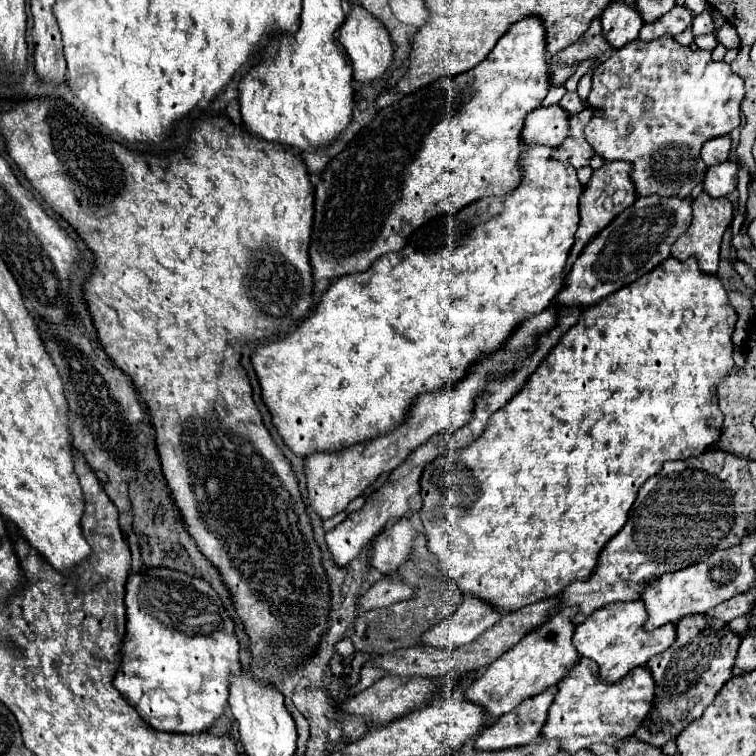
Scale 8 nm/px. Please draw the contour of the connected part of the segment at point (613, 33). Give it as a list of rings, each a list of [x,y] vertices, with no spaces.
[[[612,2],[604,10],[600,22],[602,34],[606,34],[606,40],[612,48],[622,48],[626,42],[632,42],[634,38],[638,38],[638,32],[642,28],[638,10],[622,2]]]

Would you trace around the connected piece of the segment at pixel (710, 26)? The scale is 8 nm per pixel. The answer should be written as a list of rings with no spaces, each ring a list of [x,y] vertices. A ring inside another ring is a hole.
[[[704,10],[702,14],[698,14],[698,16],[694,18],[692,30],[694,30],[694,36],[712,34],[712,32],[714,32],[714,18],[710,16],[710,10]]]

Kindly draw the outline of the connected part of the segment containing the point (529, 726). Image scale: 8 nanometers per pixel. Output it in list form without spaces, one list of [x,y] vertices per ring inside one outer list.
[[[552,686],[550,690],[544,690],[542,694],[528,698],[510,714],[504,714],[498,722],[482,730],[482,734],[472,742],[472,748],[482,752],[494,752],[540,742],[540,730],[546,722],[546,712],[554,700],[554,690],[556,688]]]

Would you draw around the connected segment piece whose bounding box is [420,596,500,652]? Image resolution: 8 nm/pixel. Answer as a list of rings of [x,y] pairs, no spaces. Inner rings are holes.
[[[464,596],[462,604],[456,612],[444,622],[430,628],[420,638],[420,646],[442,648],[446,652],[454,652],[470,642],[474,642],[482,632],[494,626],[500,620],[500,614],[482,602],[480,598]]]

